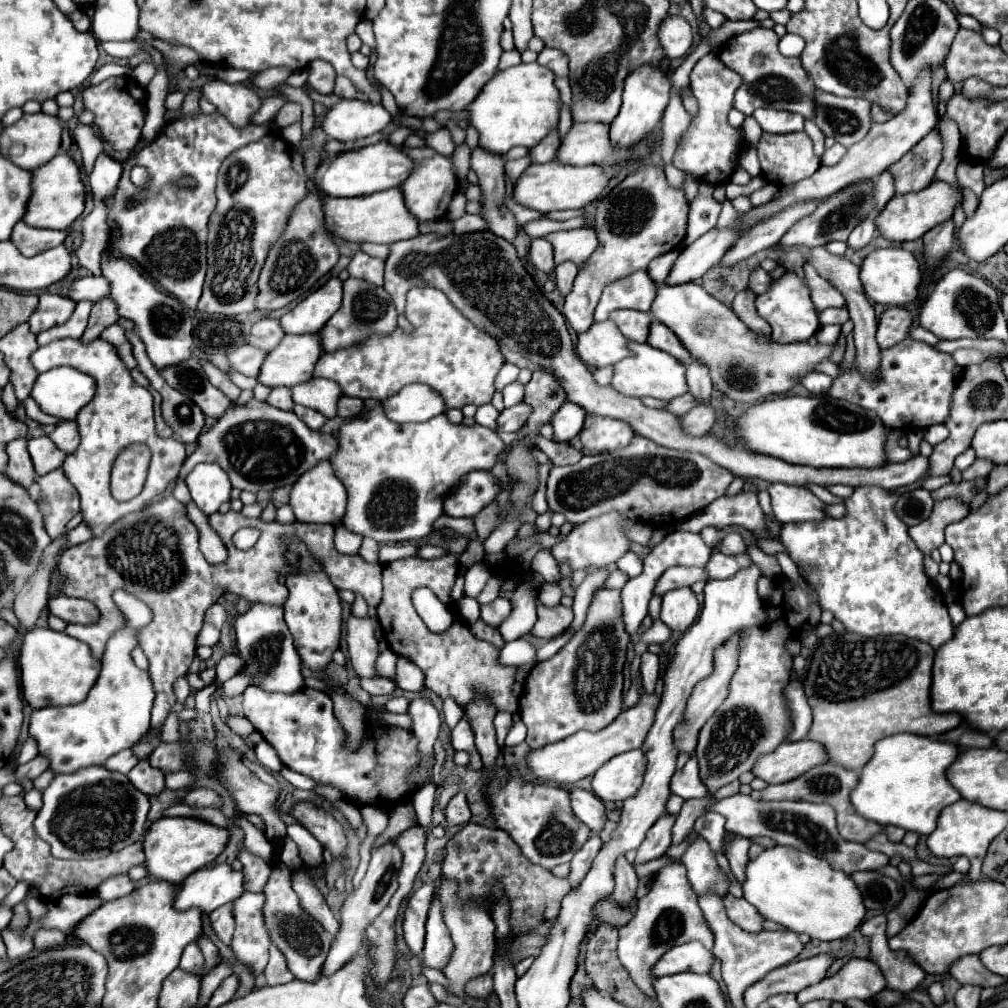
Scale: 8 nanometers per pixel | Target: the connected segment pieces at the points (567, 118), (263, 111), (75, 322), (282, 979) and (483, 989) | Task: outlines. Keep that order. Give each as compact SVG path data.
M562 105L560 109L560 123L558 123L558 129L560 129L560 137L564 137L568 133L568 129L572 127L572 115L570 115L570 107L568 105Z
M276 95L276 97L270 97L270 99L264 99L260 109L250 117L250 121L254 125L262 125L262 123L270 123L272 117L276 115L276 111L282 107L282 103L286 101L286 97L282 95Z
M78 301L76 311L72 313L72 317L66 323L38 335L38 345L48 345L48 343L52 343L56 339L64 339L64 337L74 337L74 339L82 337L82 333L86 331L86 323L88 323L92 305L94 305L92 301Z
M274 943L270 945L270 961L264 969L264 975L266 975L266 981L270 987L272 985L284 985L284 983L290 983L294 979L294 975L286 967L284 955L280 953L280 949Z
M490 973L476 977L466 985L466 993L472 997L478 997L478 999L486 999L490 991L492 991L492 975Z

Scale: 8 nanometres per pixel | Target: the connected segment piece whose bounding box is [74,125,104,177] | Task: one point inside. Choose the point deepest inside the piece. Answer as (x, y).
(90, 144)

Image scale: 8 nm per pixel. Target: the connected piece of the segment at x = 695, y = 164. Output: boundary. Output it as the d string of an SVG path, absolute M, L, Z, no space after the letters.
M708 53L704 55L692 69L692 95L698 101L698 113L692 117L690 127L678 139L678 147L674 153L672 165L690 171L696 177L720 185L736 167L736 139L740 137L740 129L728 125L728 114L733 108L734 91L740 87L742 77L722 65L722 61Z

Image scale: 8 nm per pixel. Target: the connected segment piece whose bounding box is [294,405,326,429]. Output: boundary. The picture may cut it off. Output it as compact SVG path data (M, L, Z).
M296 405L294 407L294 413L310 427L310 429L320 429L326 421L326 417L322 417L322 413L314 411L314 409L308 409L308 407L302 407L302 405Z

